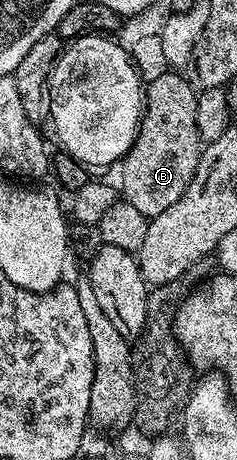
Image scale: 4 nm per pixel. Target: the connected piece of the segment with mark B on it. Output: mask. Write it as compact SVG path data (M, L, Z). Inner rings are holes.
M169 71L147 84L137 137L120 161L121 196L149 219L164 213L180 199L195 175L204 150L195 127L197 92L182 76Z

